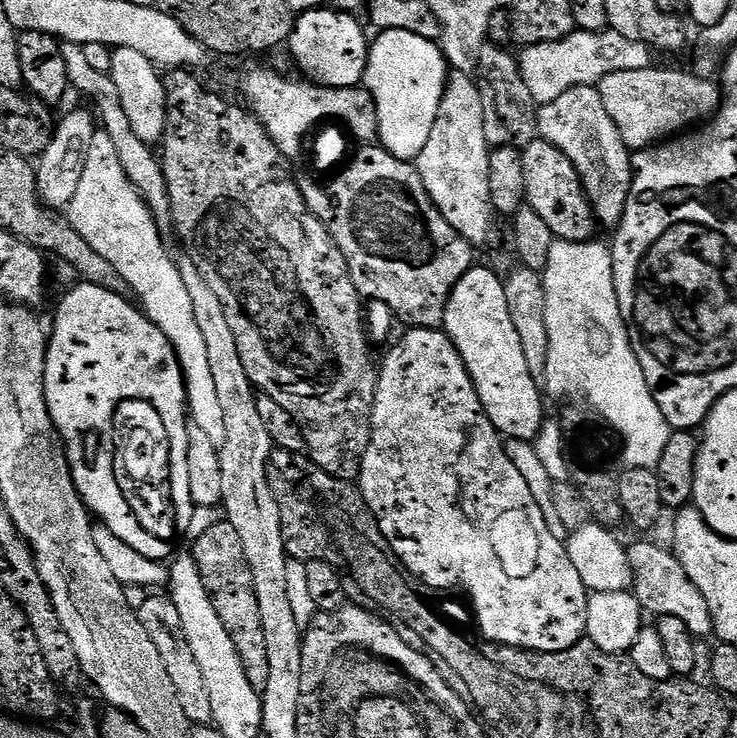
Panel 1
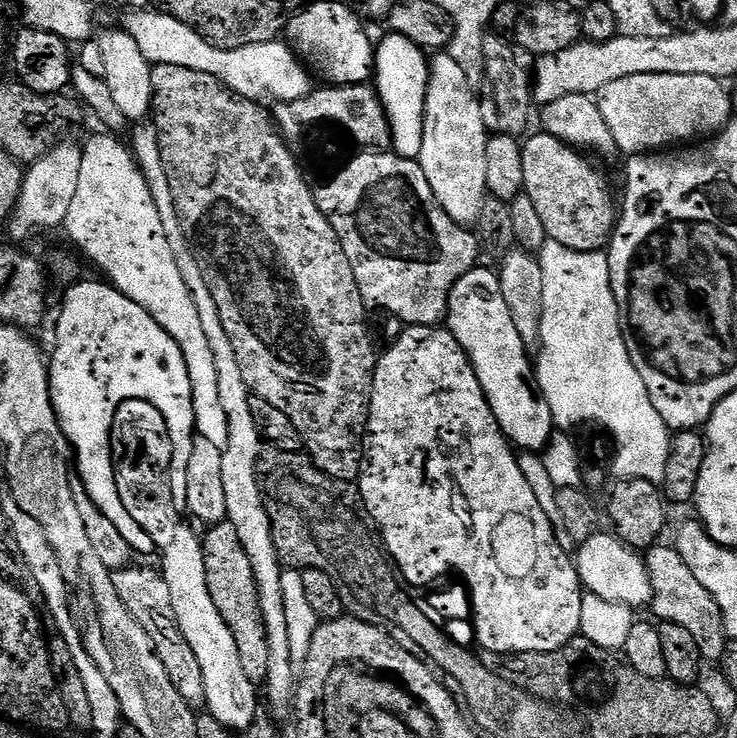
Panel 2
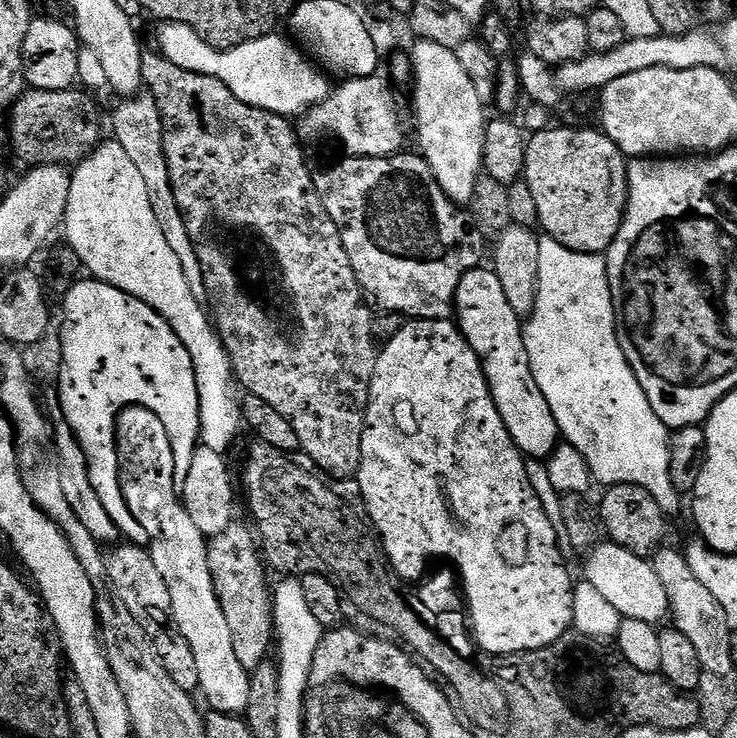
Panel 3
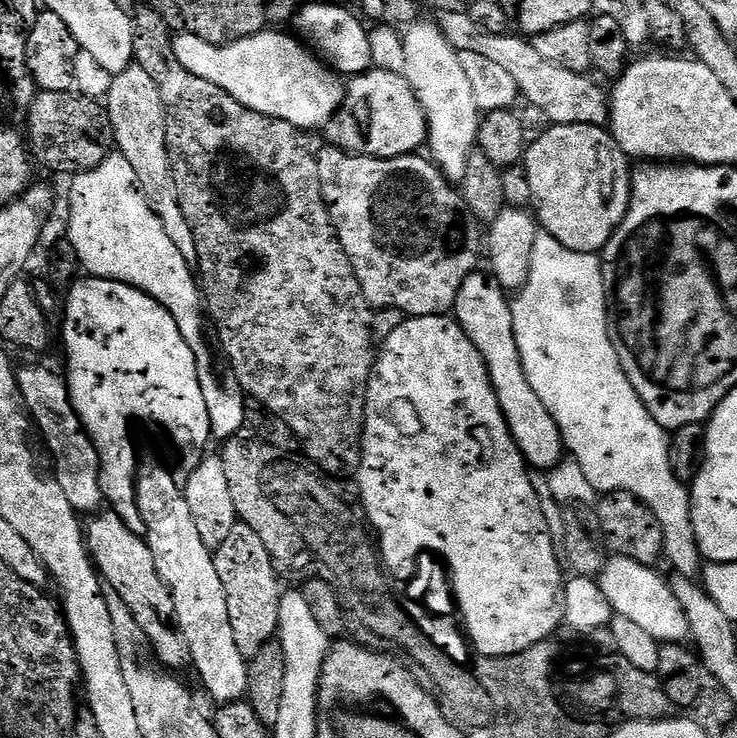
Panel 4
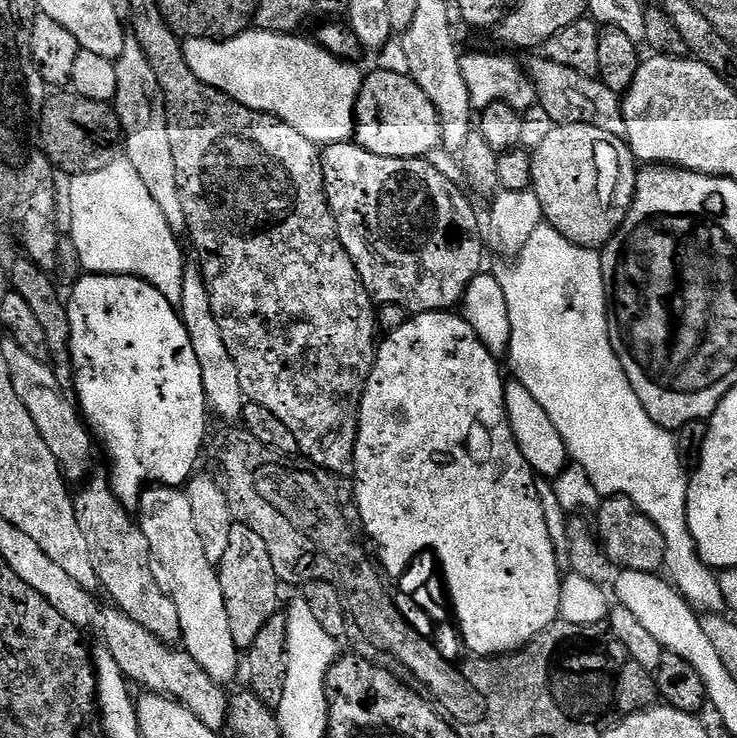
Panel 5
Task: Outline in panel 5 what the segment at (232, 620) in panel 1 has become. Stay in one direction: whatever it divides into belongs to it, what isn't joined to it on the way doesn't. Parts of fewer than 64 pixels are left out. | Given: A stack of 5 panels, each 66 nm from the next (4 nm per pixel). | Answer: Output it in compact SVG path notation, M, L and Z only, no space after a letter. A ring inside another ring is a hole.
M233 523L230 530L230 547L226 550L222 562L218 565L220 573L220 585L222 586L222 598L226 598L226 618L230 618L230 634L234 637L237 648L247 650L258 638L262 626L270 622L270 618L277 615L276 603L280 600L281 581L276 579L274 562L270 562L270 550L266 550L266 542L254 534L254 530L247 528L245 524Z

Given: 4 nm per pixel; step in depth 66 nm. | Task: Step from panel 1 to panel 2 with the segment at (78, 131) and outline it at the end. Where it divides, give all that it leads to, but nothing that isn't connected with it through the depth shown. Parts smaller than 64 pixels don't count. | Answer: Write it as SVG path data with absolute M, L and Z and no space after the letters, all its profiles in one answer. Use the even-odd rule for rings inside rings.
M62 140L50 151L33 163L24 175L23 188L20 191L19 202L8 223L8 230L13 241L24 242L41 228L61 227L69 213L75 191L78 190L79 173L82 171L83 149L70 142Z

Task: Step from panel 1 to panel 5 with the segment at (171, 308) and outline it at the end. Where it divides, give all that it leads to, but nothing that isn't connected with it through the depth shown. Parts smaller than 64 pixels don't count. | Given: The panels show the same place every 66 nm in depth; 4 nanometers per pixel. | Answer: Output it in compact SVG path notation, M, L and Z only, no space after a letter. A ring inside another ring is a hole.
M126 158L94 170L94 174L71 177L68 184L68 212L72 215L70 238L78 246L84 272L106 276L136 276L150 282L171 302L179 305L186 261L177 233L170 230L166 214L150 198L138 170Z

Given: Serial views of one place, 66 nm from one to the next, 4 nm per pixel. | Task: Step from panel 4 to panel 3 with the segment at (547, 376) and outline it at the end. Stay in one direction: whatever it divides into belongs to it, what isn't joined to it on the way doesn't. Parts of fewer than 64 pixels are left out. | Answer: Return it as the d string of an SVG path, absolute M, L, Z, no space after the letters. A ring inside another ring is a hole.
M541 239L538 250L536 305L531 316L527 317L526 323L523 325L524 345L526 346L526 354L530 358L530 370L534 374L534 382L538 382L538 390L542 390L546 402L550 402L550 410L554 410L554 422L558 422L561 437L567 443L574 445L578 454L582 454L582 458L588 464L588 469L592 471L593 481L597 485L633 484L634 486L642 486L642 490L646 490L654 498L654 502L658 502L658 506L662 506L665 514L672 514L672 512L679 510L682 496L681 493L674 490L674 486L670 482L670 450L668 449L670 430L664 425L662 418L658 418L658 414L654 414L654 406L650 406L650 398L646 398L646 390L642 390L630 362L626 362L626 354L622 354L622 346L618 342L616 326L616 311L610 294L607 259L603 255L591 256L575 252L559 244L557 240Z

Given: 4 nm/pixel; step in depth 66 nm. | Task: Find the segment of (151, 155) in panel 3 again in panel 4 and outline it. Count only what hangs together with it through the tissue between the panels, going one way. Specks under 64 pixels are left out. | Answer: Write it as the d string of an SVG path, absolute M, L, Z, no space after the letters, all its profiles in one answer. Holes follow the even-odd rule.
M135 62L126 70L115 73L106 97L106 107L112 138L118 154L130 162L134 174L138 174L140 193L146 198L150 210L158 214L170 242L178 246L182 258L190 265L198 262L198 250L194 246L194 230L182 214L182 202L178 202L178 186L174 182L170 154L166 146L166 118L162 106L162 94L158 94L158 82Z

